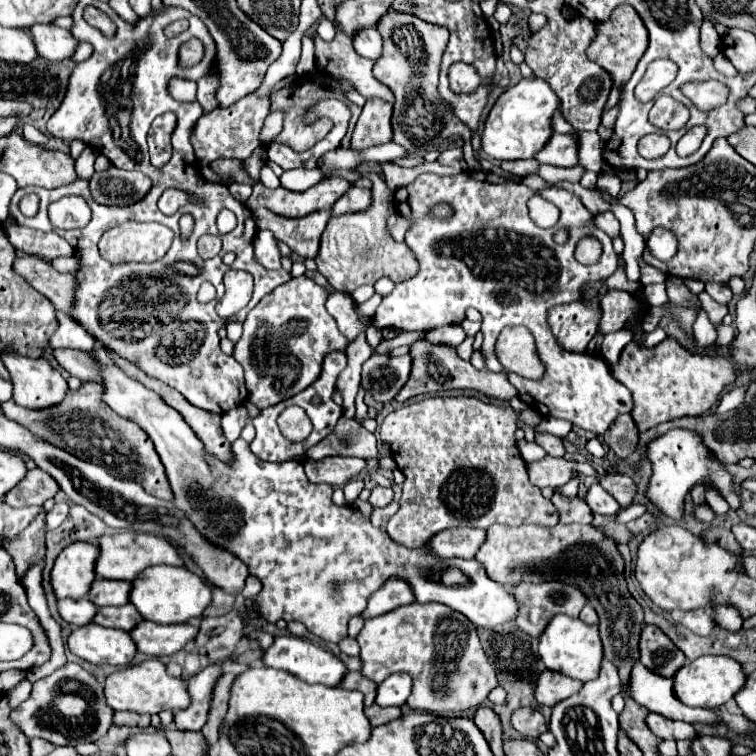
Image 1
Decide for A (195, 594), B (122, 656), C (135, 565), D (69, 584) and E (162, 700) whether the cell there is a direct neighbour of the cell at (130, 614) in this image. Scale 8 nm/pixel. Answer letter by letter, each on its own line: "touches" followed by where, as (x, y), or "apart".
A: touches (137, 610)
B: touches (110, 627)
C: apart
D: apart
E: apart

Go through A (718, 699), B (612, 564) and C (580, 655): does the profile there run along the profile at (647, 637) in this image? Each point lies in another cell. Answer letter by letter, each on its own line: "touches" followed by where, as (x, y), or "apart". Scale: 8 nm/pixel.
A: touches (680, 669)
B: touches (639, 643)
C: apart

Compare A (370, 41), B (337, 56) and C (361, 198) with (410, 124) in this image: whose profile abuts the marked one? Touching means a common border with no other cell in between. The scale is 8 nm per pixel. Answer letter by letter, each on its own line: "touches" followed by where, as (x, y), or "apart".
A: touches (381, 43)
B: touches (382, 82)
C: apart

